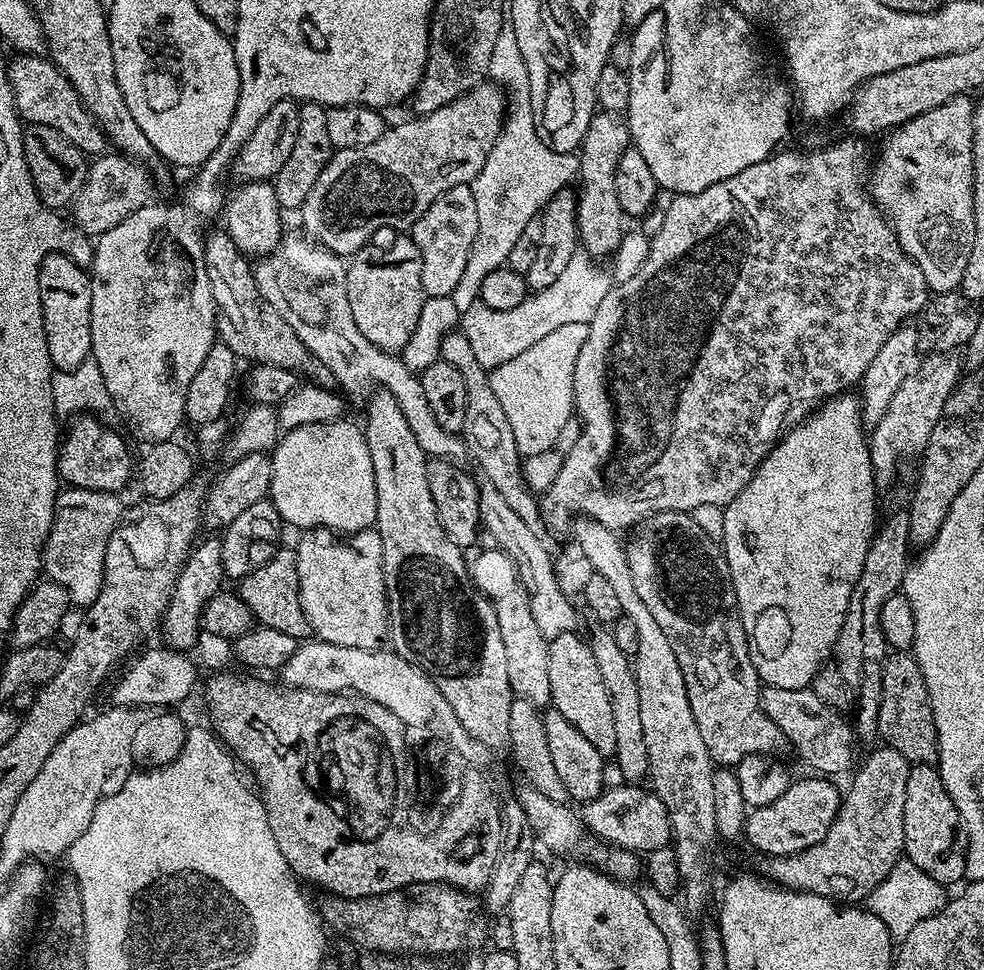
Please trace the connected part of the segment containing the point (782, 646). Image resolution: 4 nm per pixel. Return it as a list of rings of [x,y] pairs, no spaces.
[[[841,394],[833,396],[831,400],[820,405],[811,416],[802,424],[797,424],[773,448],[754,474],[750,482],[728,504],[723,505],[725,514],[725,528],[722,537],[722,551],[728,563],[728,573],[736,591],[736,608],[740,612],[740,621],[748,635],[748,649],[761,681],[769,688],[785,688],[798,690],[807,688],[812,683],[814,674],[829,659],[832,647],[840,636],[840,631],[845,631],[846,621],[850,616],[850,601],[855,583],[862,574],[862,566],[866,561],[868,547],[878,527],[876,516],[876,494],[878,487],[875,474],[872,472],[871,456],[869,450],[869,437],[866,435],[866,425],[860,418],[860,402],[855,395]]]

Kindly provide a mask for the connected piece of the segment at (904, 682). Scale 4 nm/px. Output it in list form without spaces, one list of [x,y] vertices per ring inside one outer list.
[[[893,651],[887,657],[882,674],[882,700],[878,706],[877,730],[879,739],[887,747],[898,750],[898,754],[902,754],[909,765],[935,765],[939,761],[932,700],[928,697],[926,682],[916,665],[915,655]]]

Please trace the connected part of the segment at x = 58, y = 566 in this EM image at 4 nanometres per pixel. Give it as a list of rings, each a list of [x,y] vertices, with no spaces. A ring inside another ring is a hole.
[[[65,487],[56,494],[56,517],[52,520],[52,529],[44,543],[44,558],[42,572],[49,581],[57,583],[64,588],[69,601],[83,610],[91,606],[94,598],[98,598],[98,590],[102,590],[102,578],[104,577],[104,555],[108,539],[116,530],[125,515],[125,505],[120,505],[121,497],[115,492],[99,492],[98,490],[86,490],[85,488]]]

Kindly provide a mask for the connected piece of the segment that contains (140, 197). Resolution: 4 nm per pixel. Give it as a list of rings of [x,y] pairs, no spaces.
[[[101,154],[89,163],[88,179],[80,187],[80,192],[76,195],[70,208],[70,213],[72,212],[73,218],[76,219],[77,226],[92,238],[106,234],[106,230],[114,230],[114,226],[118,226],[122,218],[130,218],[134,210],[149,203],[151,196],[148,195],[152,192],[153,181],[145,165],[119,154],[108,155]]]

